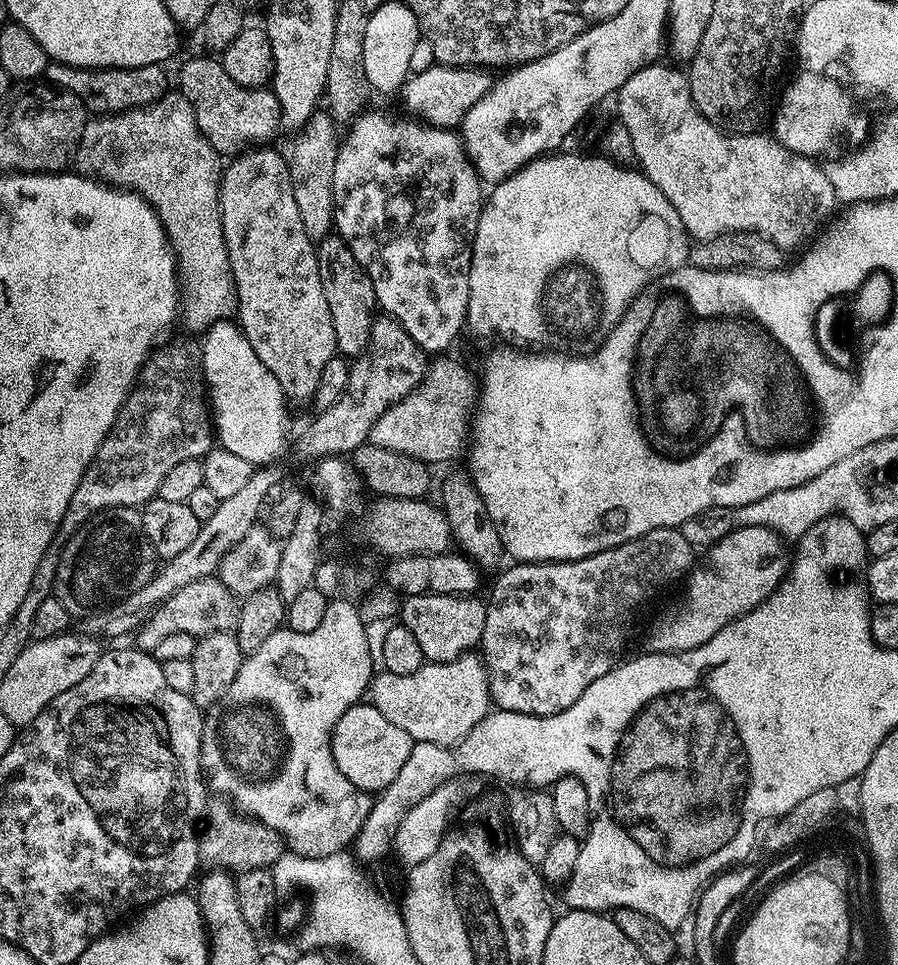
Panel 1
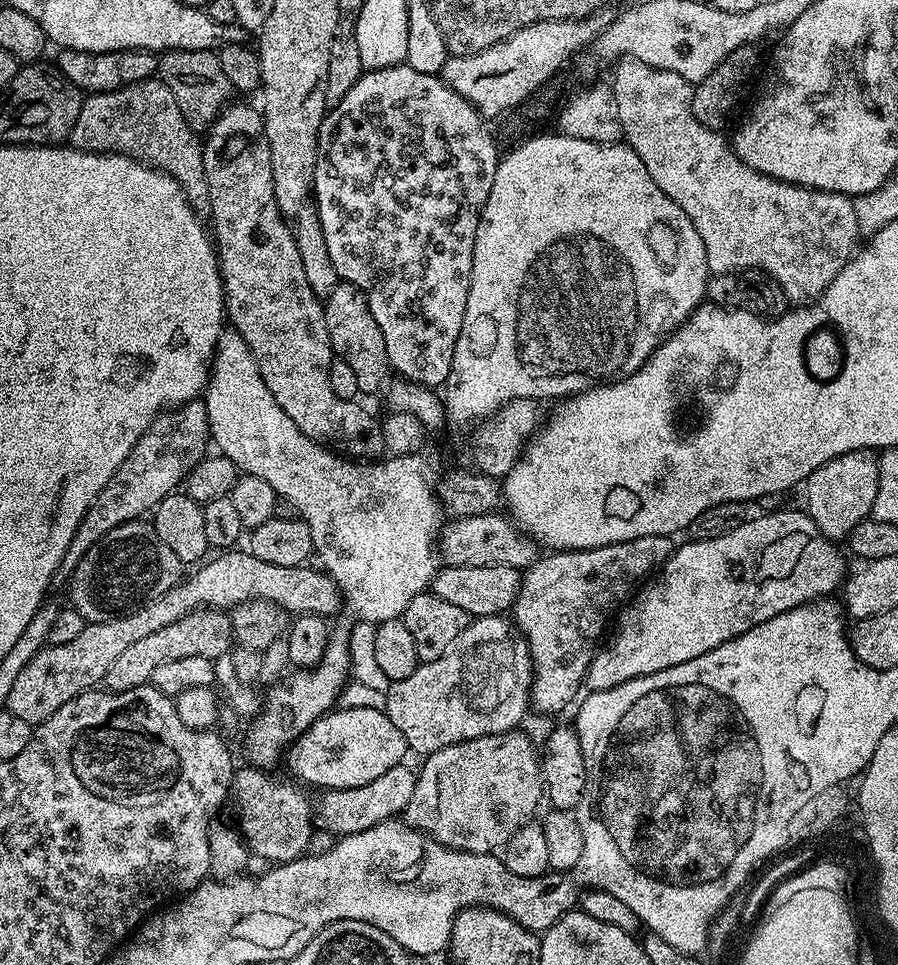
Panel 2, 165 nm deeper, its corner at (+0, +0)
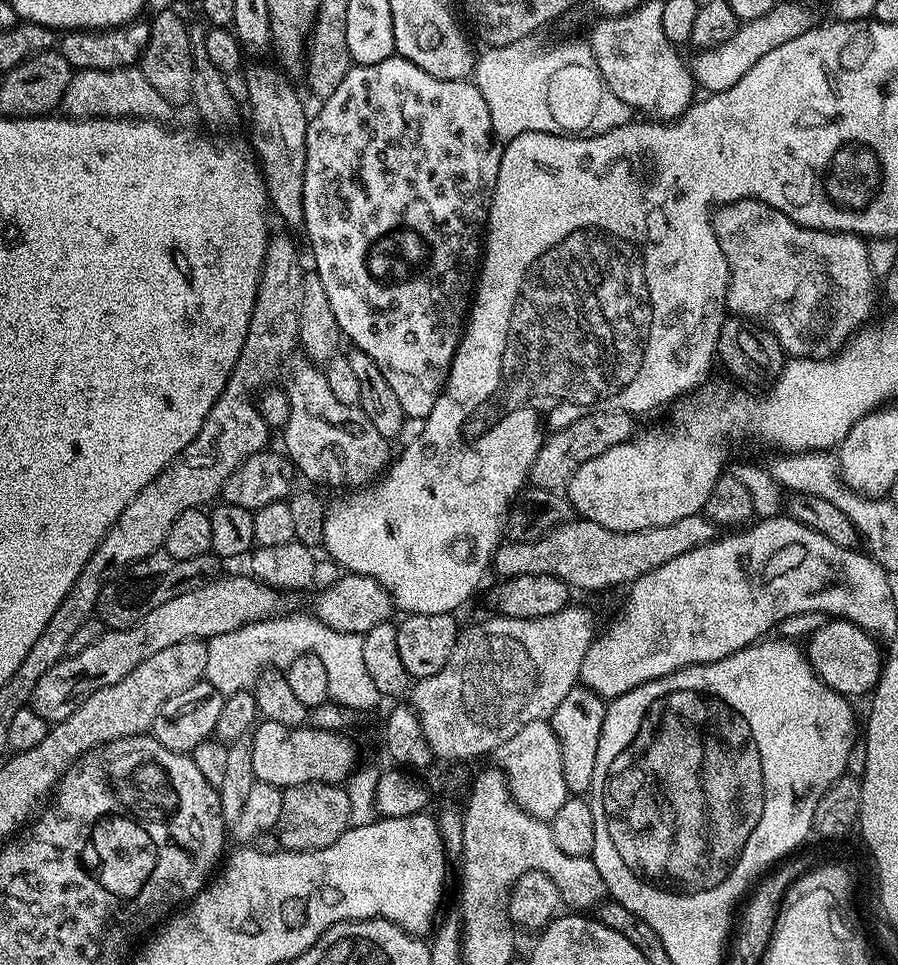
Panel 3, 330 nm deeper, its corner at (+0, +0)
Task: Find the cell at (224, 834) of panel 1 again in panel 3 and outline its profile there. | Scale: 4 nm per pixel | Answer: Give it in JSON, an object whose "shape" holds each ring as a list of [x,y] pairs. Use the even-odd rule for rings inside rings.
{"shape":[[[299,784],[293,788],[283,789],[282,814],[278,825],[280,832],[279,847],[285,852],[317,852],[319,848],[328,848],[330,842],[338,842],[340,835],[346,831],[350,811],[350,799],[347,790],[338,784]]]}

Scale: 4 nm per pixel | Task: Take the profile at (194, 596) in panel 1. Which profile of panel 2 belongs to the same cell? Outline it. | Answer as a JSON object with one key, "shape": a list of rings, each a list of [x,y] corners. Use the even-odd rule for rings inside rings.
{"shape":[[[195,608],[193,612],[187,612],[185,616],[178,618],[178,622],[170,622],[170,626],[162,626],[162,630],[154,630],[154,634],[134,642],[134,646],[126,646],[126,650],[122,650],[122,654],[118,654],[118,659],[110,665],[110,670],[106,670],[102,684],[107,691],[125,692],[149,683],[154,670],[158,670],[158,666],[162,666],[162,662],[170,662],[174,658],[194,658],[195,656],[214,662],[220,656],[229,655],[233,644],[232,617],[227,611],[218,608]]]}

